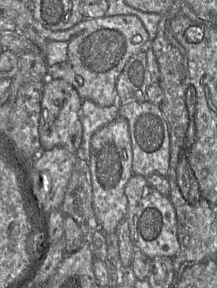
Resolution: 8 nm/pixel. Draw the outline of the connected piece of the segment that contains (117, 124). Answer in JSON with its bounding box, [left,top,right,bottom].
[88,116,134,234]

